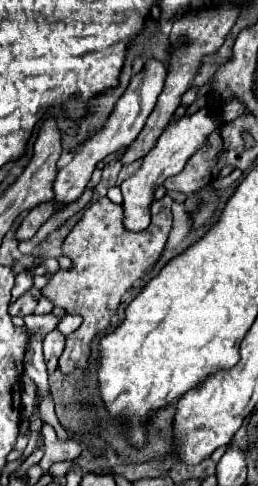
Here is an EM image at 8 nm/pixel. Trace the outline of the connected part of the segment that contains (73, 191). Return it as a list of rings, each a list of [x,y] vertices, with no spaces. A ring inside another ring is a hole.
[[[149,57],[149,59],[145,61],[143,69],[141,69],[137,75],[131,77],[129,87],[125,89],[125,93],[121,95],[121,99],[115,103],[115,109],[113,109],[113,113],[109,115],[105,127],[103,127],[89,143],[85,143],[79,153],[75,153],[75,157],[73,157],[73,161],[71,161],[69,165],[65,165],[63,169],[59,169],[57,179],[55,179],[55,183],[53,183],[55,215],[57,215],[61,209],[65,209],[69,203],[77,201],[77,199],[83,195],[83,191],[85,191],[85,187],[87,187],[87,183],[89,183],[89,179],[91,179],[91,173],[93,173],[95,165],[97,165],[101,159],[105,159],[107,155],[115,153],[115,151],[121,149],[121,147],[129,147],[129,145],[135,141],[135,137],[139,135],[139,131],[141,131],[143,125],[145,125],[145,119],[147,119],[149,113],[153,111],[159,93],[163,91],[165,75],[167,75],[165,65],[163,65],[159,59]]]

